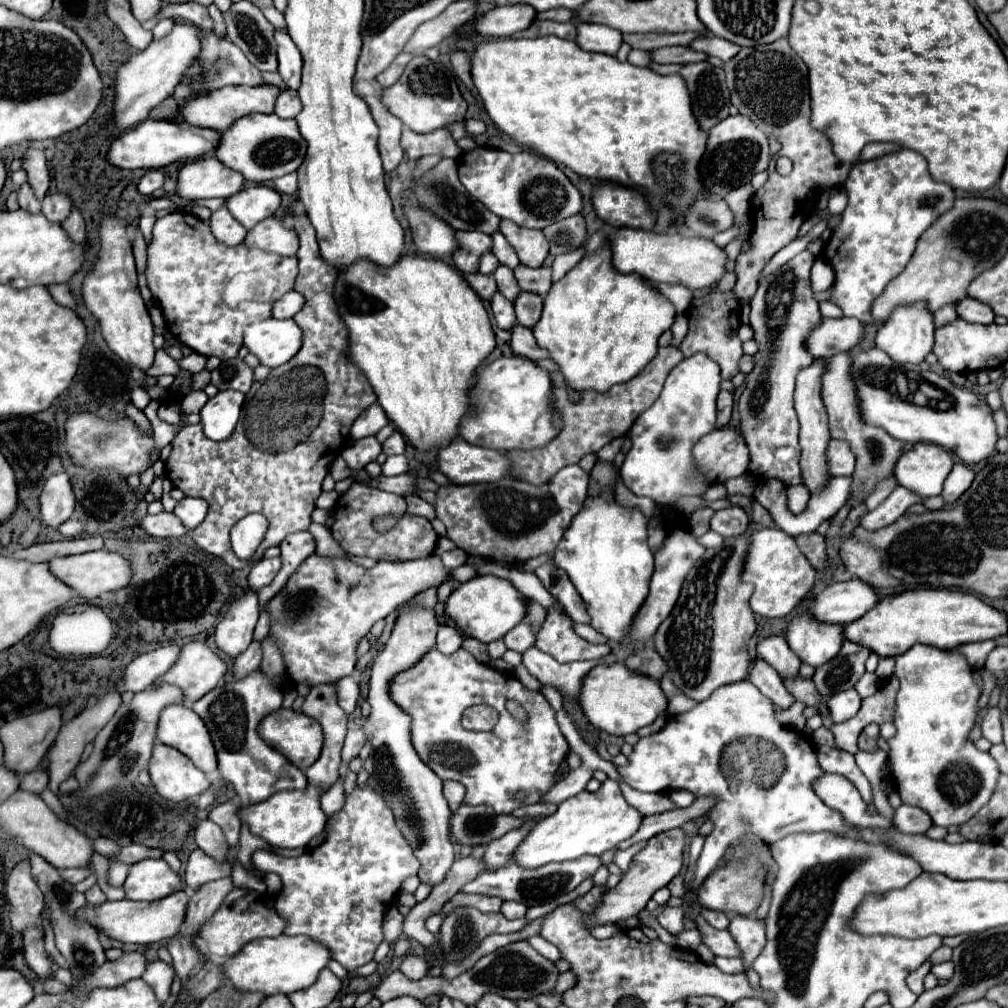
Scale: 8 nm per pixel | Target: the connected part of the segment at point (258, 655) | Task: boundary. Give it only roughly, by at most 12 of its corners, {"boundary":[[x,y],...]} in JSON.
{"boundary":[[252,641],[236,657],[234,677],[246,677],[260,667],[262,645]]}

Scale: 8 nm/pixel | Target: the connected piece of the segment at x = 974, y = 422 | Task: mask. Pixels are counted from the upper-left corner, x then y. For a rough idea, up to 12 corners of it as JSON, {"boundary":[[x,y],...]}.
{"boundary":[[876,347],[854,355],[864,421],[966,465],[996,451],[970,389]]}

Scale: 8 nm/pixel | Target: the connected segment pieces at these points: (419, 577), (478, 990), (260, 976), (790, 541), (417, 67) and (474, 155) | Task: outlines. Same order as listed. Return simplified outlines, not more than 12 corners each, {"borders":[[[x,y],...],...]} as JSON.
{"borders":[[[310,555],[270,601],[286,673],[352,675],[356,645],[450,581],[438,555]],[[528,941],[484,955],[452,981],[408,981],[394,971],[380,1001],[448,995],[476,1005],[486,993],[518,1001],[550,993],[558,969]],[[300,935],[256,939],[222,969],[240,991],[310,987],[332,953]],[[754,533],[742,579],[750,607],[786,617],[808,595],[816,569],[794,537]],[[414,55],[382,103],[416,133],[466,115],[450,69]],[[492,147],[458,175],[498,217],[544,229],[582,209],[550,159]]]}

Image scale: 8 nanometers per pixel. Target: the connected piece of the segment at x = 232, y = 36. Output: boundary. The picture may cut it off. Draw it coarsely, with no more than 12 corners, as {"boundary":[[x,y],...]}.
{"boundary":[[250,1],[224,13],[228,39],[276,71],[274,25]]}

